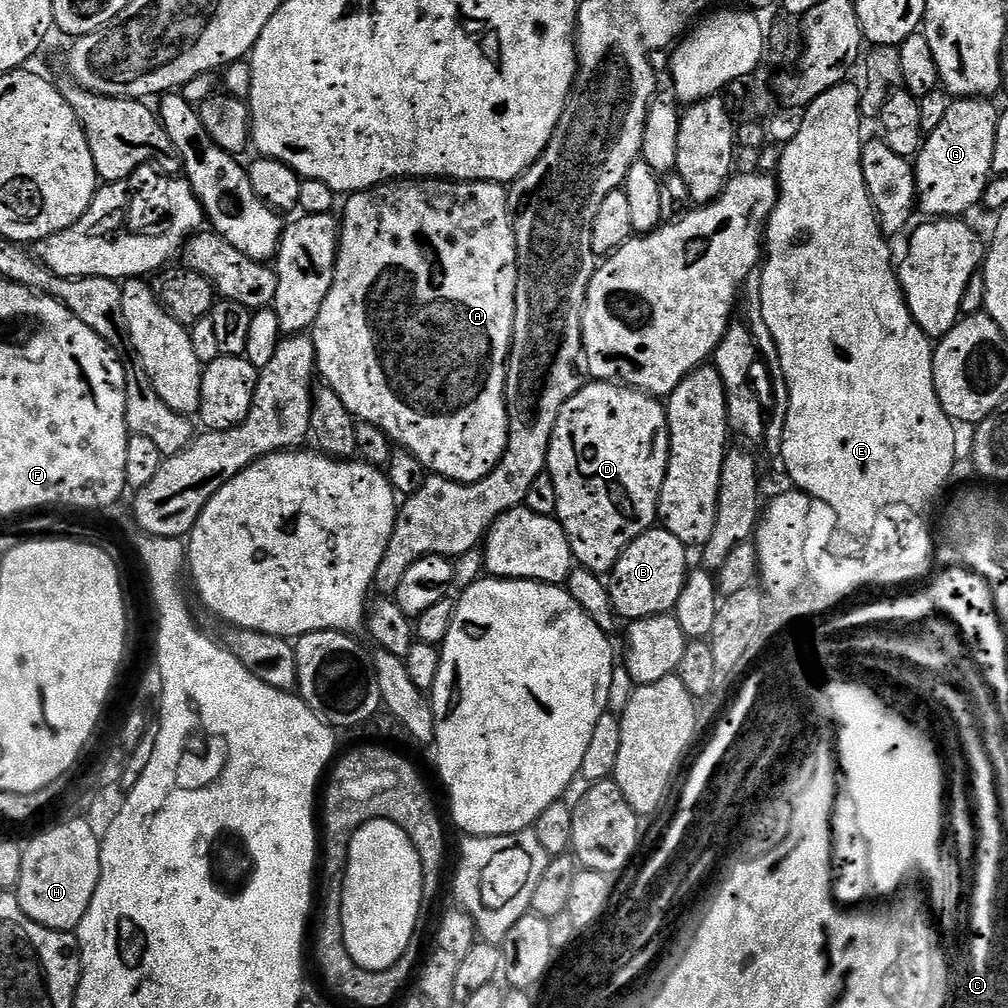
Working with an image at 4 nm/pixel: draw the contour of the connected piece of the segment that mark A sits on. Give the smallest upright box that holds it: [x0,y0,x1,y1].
[310,178,518,484]

